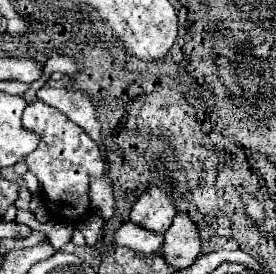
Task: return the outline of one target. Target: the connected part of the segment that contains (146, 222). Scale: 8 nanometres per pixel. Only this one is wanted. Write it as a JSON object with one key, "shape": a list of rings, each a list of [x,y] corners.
{"shape":[[[141,194],[131,210],[131,222],[153,230],[153,232],[167,232],[173,218],[177,216],[175,206],[163,206],[163,194]]]}

